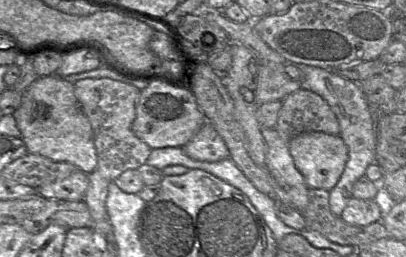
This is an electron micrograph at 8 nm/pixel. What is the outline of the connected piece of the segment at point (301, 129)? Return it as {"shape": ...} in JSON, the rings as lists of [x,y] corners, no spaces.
{"shape":[[[298,89],[282,101],[276,129],[286,139],[305,133],[339,135],[339,123],[328,103],[318,94]]]}

